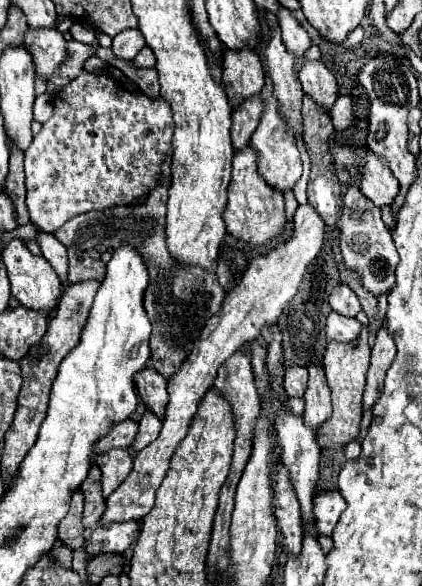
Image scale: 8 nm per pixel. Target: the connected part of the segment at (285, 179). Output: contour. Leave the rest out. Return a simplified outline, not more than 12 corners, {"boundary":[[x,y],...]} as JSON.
{"boundary":[[270,84],[266,112],[250,138],[258,172],[278,192],[302,176],[296,148]]}

